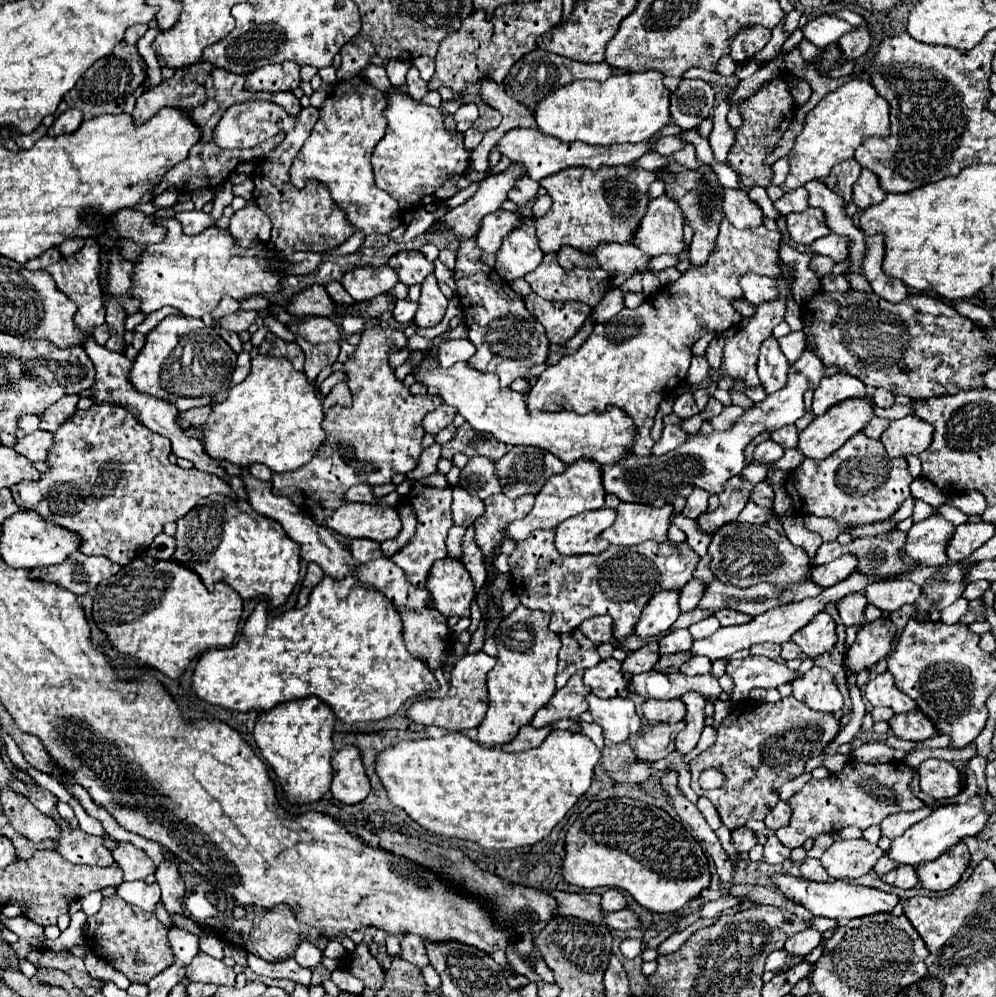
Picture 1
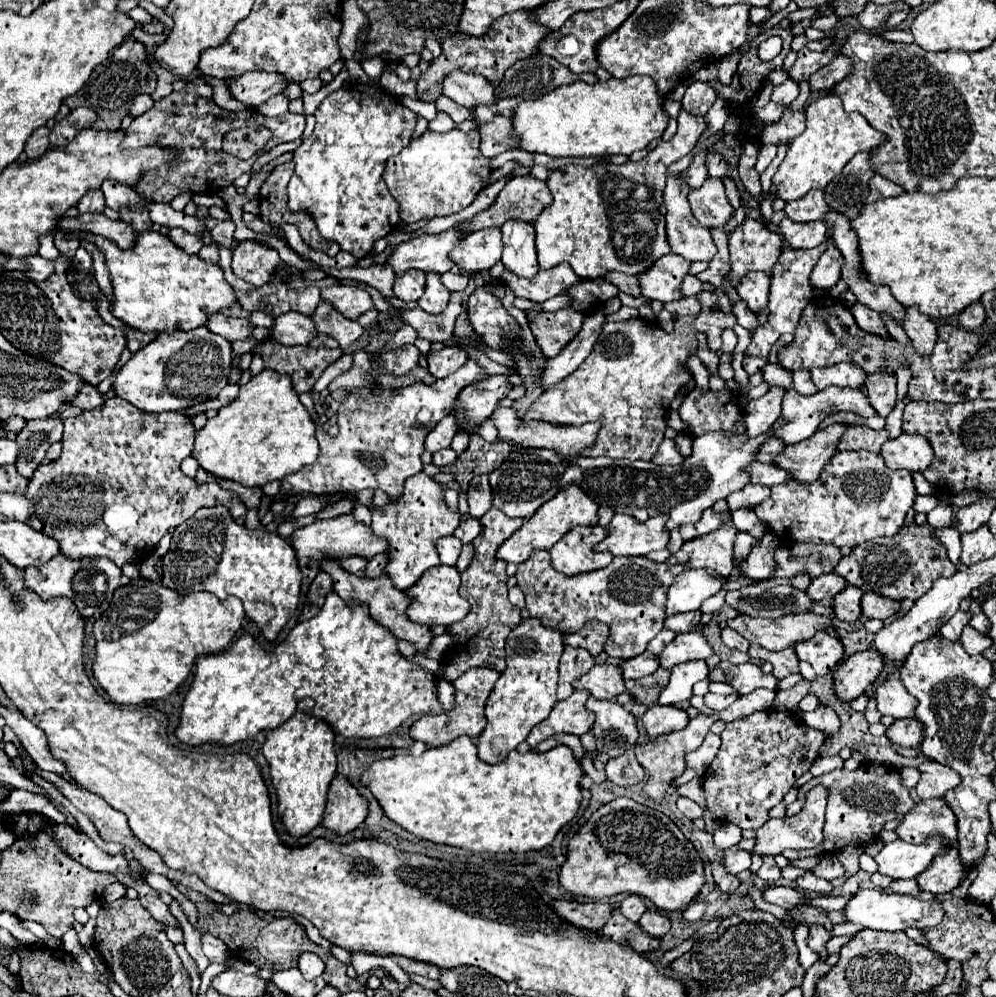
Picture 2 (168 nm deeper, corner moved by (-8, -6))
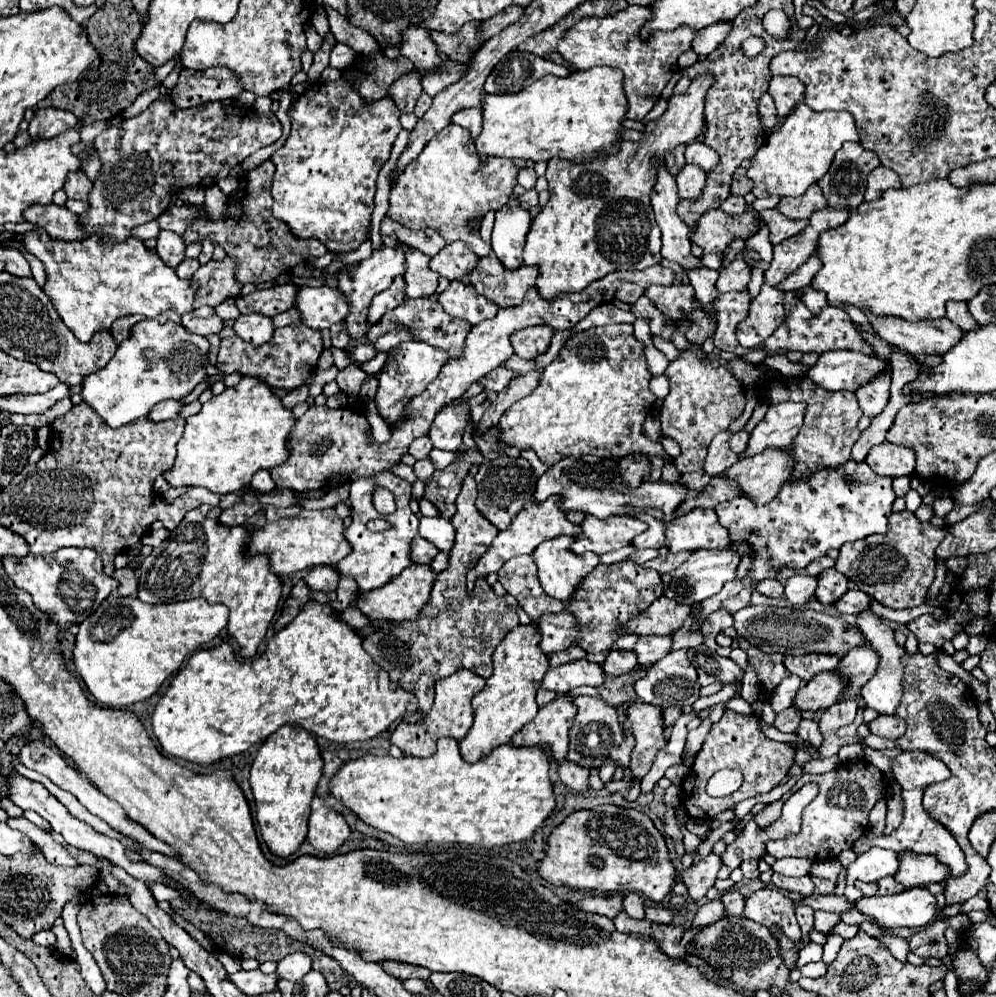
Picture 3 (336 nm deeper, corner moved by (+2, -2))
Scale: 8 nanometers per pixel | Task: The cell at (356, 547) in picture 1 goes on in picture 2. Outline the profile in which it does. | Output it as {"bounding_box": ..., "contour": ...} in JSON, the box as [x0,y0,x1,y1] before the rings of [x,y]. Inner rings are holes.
{"bounding_box":[341,557,369,575],"contour":[[[345,557],[345,559],[341,559],[341,565],[343,565],[347,571],[355,573],[355,575],[365,575],[367,563],[369,563],[369,561],[367,561],[365,557]]]}

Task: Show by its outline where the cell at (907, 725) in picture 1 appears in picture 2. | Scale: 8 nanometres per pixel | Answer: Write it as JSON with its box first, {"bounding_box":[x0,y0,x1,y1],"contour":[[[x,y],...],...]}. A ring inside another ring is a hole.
{"bounding_box":[885,719,925,747],"contour":[[[897,719],[885,733],[893,745],[899,747],[919,747],[925,737],[925,727],[919,719]]]}

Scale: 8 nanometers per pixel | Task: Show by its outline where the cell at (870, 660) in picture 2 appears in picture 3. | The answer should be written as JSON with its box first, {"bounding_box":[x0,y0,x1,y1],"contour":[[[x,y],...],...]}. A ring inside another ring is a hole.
{"bounding_box":[791,673,845,711],"contour":[[[819,673],[797,691],[791,705],[799,711],[827,709],[839,701],[841,685],[845,685],[845,681],[841,681],[835,673]]]}

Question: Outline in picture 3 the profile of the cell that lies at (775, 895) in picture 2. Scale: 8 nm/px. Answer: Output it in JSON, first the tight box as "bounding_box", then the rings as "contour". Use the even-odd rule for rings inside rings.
{"bounding_box":[795,893,855,915],"contour":[[[831,893],[831,895],[819,895],[819,897],[813,897],[813,895],[811,897],[803,897],[795,905],[803,905],[803,903],[809,905],[809,907],[813,907],[813,909],[821,909],[821,911],[827,911],[827,913],[837,913],[837,915],[855,909],[853,903],[849,903],[845,899],[845,895],[835,895],[835,893]]]}

